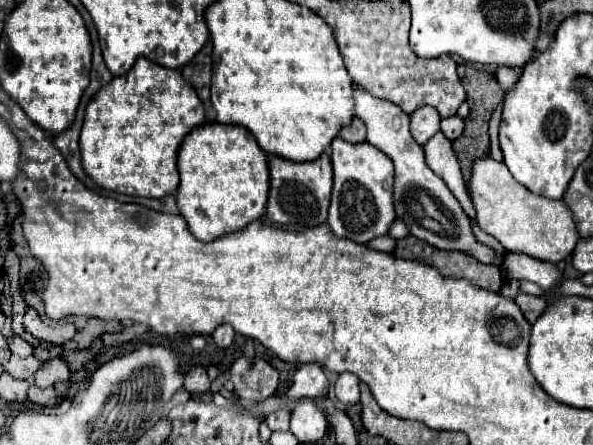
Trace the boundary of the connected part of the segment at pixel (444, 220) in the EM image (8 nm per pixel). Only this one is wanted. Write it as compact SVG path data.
M354 89L356 101L356 117L366 123L368 129L368 143L384 151L396 167L396 185L394 185L394 203L396 215L404 221L412 235L430 245L446 251L462 251L466 255L474 255L480 263L492 263L494 249L482 245L470 227L470 219L464 213L458 199L452 195L448 185L426 165L424 149L412 139L408 129L408 115L394 103L382 101L370 95L364 89Z

